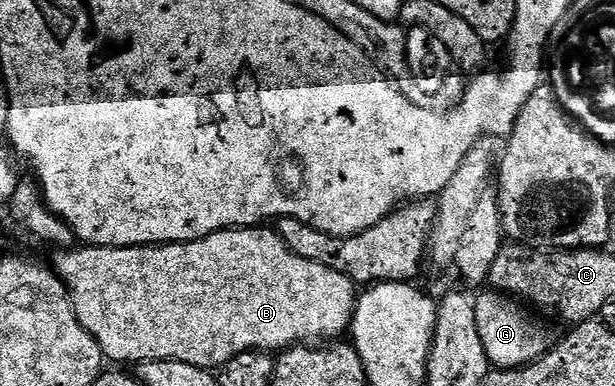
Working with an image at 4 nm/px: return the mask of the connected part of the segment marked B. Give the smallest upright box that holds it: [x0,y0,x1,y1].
[55,226,359,370]

